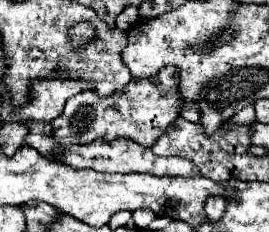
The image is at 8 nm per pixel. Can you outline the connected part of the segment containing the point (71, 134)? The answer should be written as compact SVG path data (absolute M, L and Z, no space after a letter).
M163 67L149 79L131 79L129 85L109 97L99 97L95 91L83 91L67 99L63 115L55 119L53 131L57 143L61 139L79 139L79 143L91 143L97 137L119 139L127 137L143 147L153 147L163 131L179 117L183 103L179 93L179 69Z

